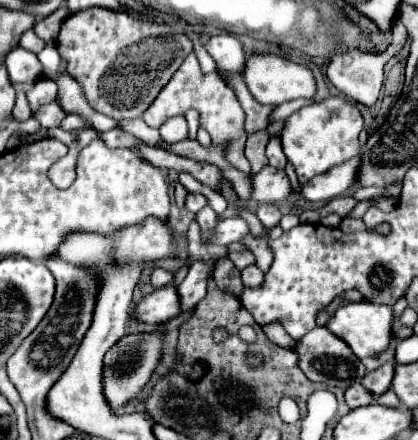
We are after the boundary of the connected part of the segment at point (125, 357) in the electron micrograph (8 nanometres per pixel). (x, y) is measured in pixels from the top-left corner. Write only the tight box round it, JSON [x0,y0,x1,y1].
[103,333,161,409]

